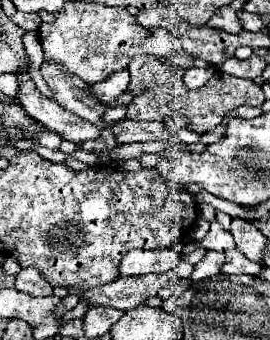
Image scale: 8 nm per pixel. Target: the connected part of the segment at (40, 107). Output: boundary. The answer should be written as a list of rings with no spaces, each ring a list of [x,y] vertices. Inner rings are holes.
[[[20,73],[18,77],[22,81],[22,89],[18,91],[18,101],[26,107],[26,113],[32,119],[40,121],[42,125],[56,131],[62,139],[68,139],[76,145],[100,137],[102,131],[96,125],[80,119],[78,115],[70,113],[68,109],[62,109],[54,99],[40,95],[38,89],[34,87],[34,83],[30,81],[28,73]]]

